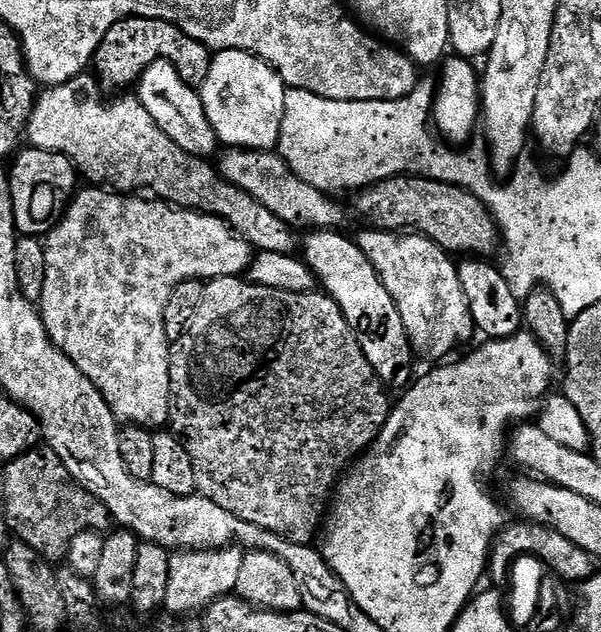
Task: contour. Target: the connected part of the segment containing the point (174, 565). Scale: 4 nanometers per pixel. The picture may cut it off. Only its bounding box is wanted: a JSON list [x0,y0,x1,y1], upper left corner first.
[164,545,243,615]

